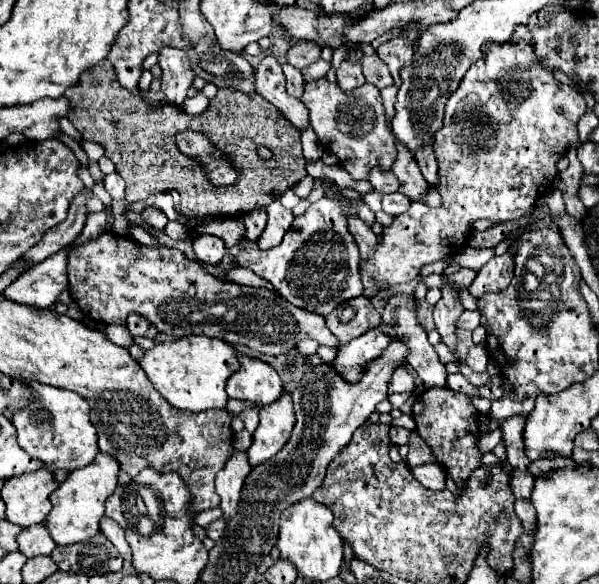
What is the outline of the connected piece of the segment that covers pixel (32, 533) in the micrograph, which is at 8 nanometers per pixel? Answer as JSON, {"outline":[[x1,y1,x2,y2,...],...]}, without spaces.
{"outline":[[44,524,26,528,24,534,20,534,20,538,18,538,18,546,26,558,50,556,50,552,56,548,52,538,48,538,48,532,44,530]]}

